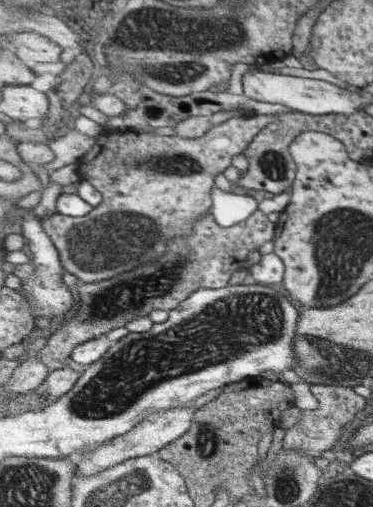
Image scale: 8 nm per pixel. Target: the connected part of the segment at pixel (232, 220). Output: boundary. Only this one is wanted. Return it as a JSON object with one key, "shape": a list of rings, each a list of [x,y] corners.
{"shape":[[[214,188],[212,214],[215,222],[227,228],[236,226],[248,219],[259,209],[260,203],[250,195],[242,195]]]}

